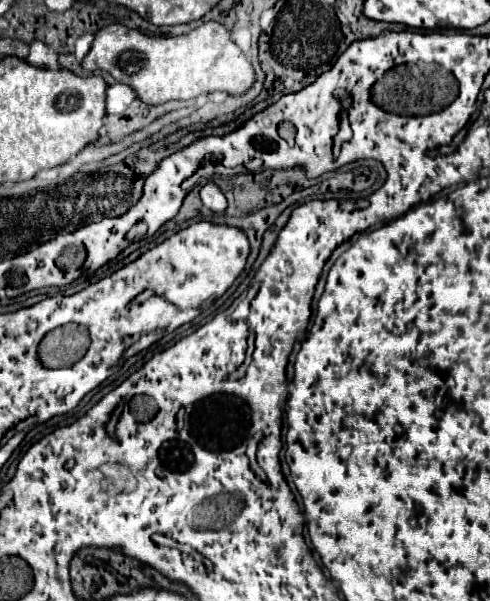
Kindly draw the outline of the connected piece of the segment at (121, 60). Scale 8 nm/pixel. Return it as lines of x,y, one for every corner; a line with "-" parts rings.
206,22
184,36
146,36
138,30
132,30
124,24
108,24
102,30
96,32
94,44
86,58
82,60
84,70
106,70
112,74
116,82
128,84
138,92
138,98
146,104
164,104
168,100
192,100
204,92
228,92
228,94
244,94
254,82
256,74
248,60
248,56
240,50
240,46
230,38
230,32
226,26
218,22

